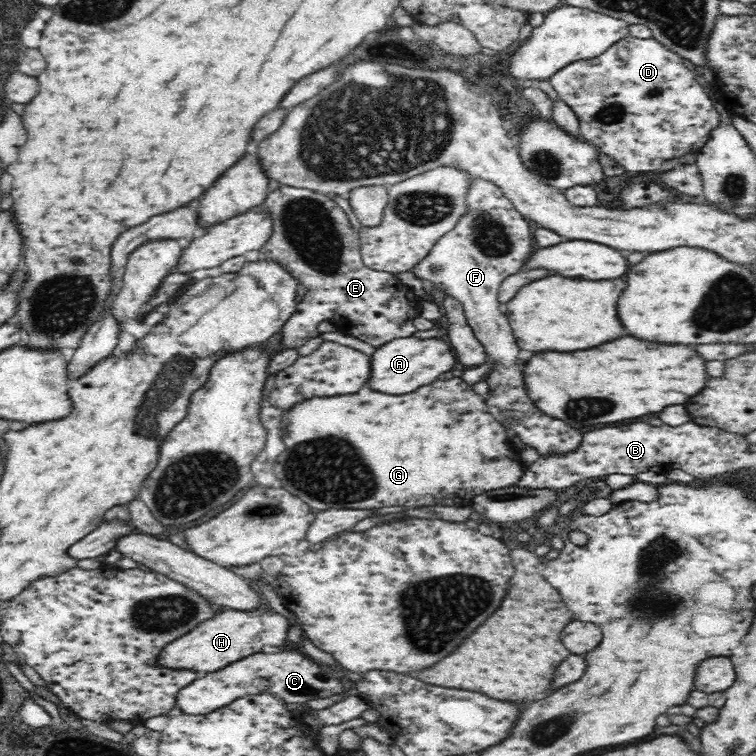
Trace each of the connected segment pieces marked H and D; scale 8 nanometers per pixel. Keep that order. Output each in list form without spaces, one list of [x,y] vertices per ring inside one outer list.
[[[258,608],[252,612],[232,609],[223,611],[199,623],[184,636],[169,642],[157,656],[157,665],[168,670],[191,670],[203,675],[216,672],[248,654],[260,652],[262,646],[280,646],[286,640],[286,628],[291,624],[270,610]]]
[[[628,34],[609,46],[597,57],[572,62],[550,79],[566,105],[578,115],[580,136],[594,143],[600,152],[611,156],[630,172],[658,170],[664,160],[696,153],[706,144],[710,130],[720,120],[718,105],[697,82],[693,70],[686,66],[684,57],[666,48],[654,38],[634,38]]]

